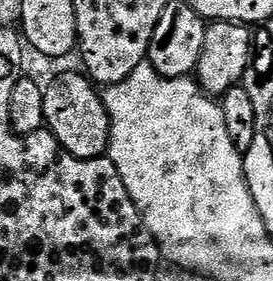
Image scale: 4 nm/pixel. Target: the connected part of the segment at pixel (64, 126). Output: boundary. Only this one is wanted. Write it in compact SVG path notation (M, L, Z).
M64 71L44 87L44 122L71 155L79 159L98 159L107 156L112 126L97 84L87 74L77 71Z

